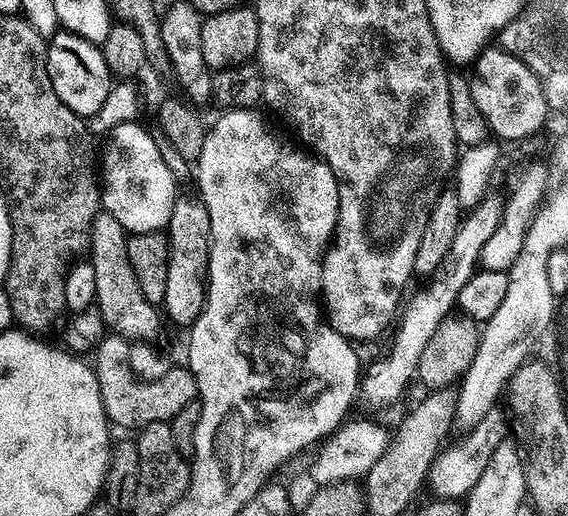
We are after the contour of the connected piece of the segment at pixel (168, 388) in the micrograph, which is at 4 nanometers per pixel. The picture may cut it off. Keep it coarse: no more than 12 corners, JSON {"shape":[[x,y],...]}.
{"shape":[[116,334],[94,351],[108,421],[139,432],[171,423],[172,378],[116,370]]}

